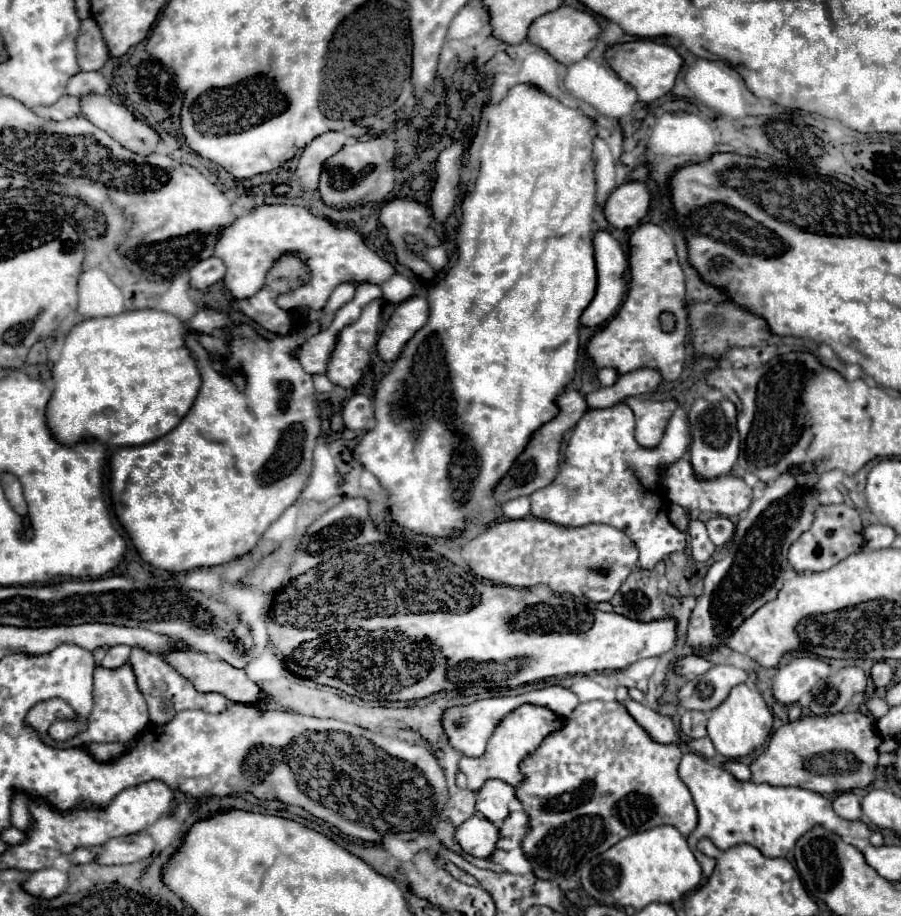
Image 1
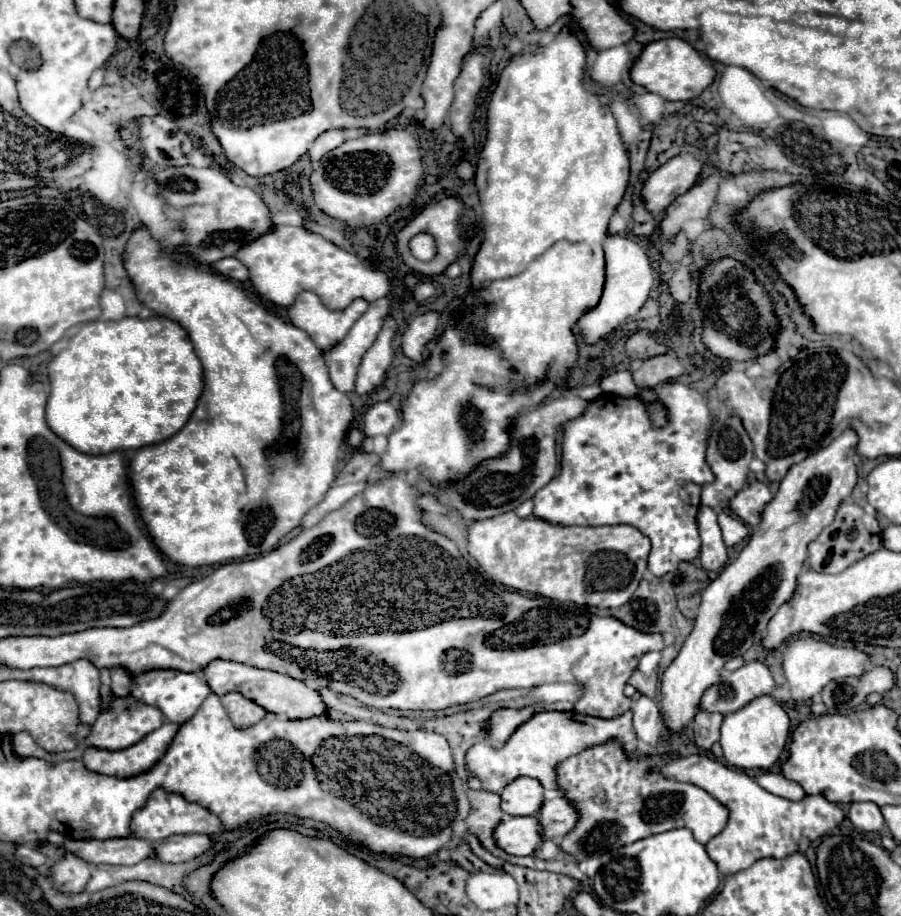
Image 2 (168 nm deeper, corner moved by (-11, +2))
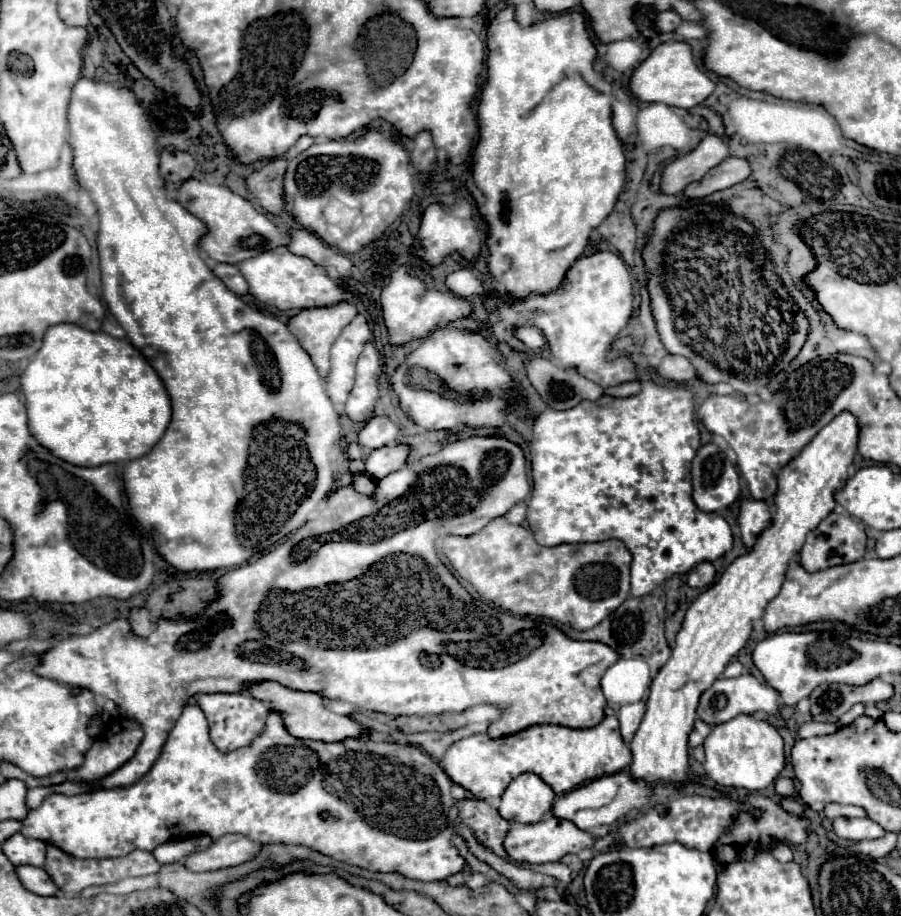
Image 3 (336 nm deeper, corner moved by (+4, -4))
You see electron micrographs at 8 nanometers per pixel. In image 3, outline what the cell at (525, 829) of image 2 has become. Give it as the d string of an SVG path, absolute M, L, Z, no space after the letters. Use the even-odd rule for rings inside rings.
M545 816L545 820L537 824L527 824L527 826L513 824L513 830L509 830L509 838L505 838L505 848L509 856L517 862L543 864L543 862L559 862L565 854L575 854L585 848L593 848L595 842L597 842L595 834L577 828L573 822L557 816Z

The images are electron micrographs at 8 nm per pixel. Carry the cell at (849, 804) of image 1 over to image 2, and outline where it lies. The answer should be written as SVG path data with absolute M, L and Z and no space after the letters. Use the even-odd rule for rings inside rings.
M852 802L848 818L858 830L880 832L884 828L884 818L874 802Z

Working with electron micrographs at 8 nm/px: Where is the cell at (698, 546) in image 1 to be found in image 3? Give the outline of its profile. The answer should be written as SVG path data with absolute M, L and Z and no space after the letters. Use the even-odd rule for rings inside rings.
M703 562L703 564L695 566L695 568L689 572L687 584L689 584L691 588L699 588L699 590L703 590L703 588L711 586L713 580L715 580L715 568L713 568L709 562Z

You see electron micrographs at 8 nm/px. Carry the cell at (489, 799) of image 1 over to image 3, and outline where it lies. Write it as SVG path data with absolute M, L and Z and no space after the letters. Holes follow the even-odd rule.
M533 772L519 774L501 796L501 816L509 818L509 822L535 824L541 822L545 814L551 812L555 802L553 788L543 782L541 776Z

